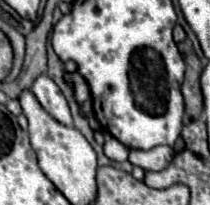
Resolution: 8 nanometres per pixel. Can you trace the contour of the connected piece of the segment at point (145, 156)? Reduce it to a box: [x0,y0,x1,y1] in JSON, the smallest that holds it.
[130,146,174,170]

